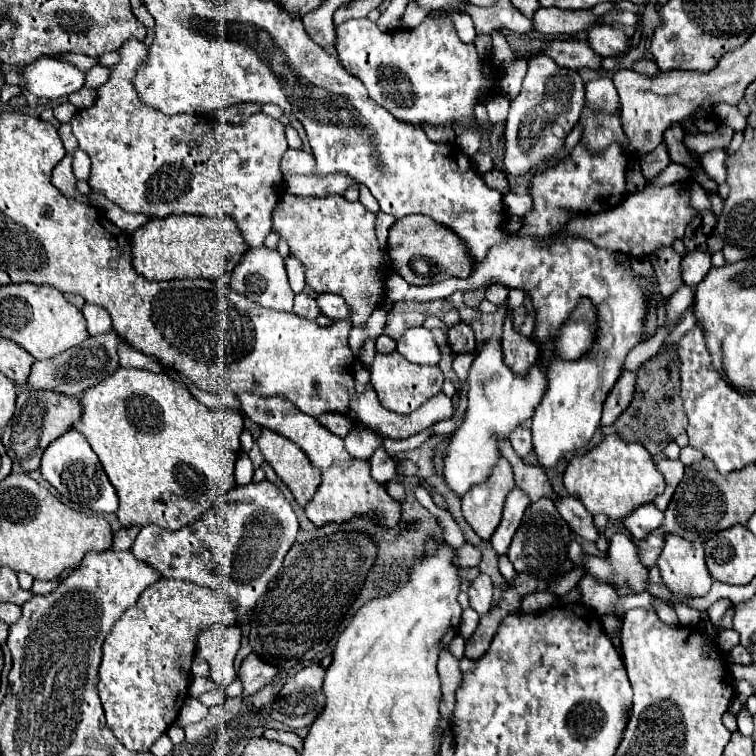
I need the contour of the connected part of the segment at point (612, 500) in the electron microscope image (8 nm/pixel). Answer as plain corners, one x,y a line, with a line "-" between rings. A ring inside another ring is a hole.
608,435
594,449
586,451
580,457
570,459
570,463
564,471
564,487
568,489
568,493
574,499
582,501
584,507
592,515
604,513
610,521
622,521
622,517
628,517
630,513
634,513
634,509
638,509
638,505
652,503
654,497
658,497
664,491
664,477
662,477
662,473
658,473
650,453
640,443
624,443
618,435

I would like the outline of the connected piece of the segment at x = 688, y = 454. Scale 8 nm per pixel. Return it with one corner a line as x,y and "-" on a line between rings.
684,447
684,449
680,451
680,461
682,461
686,467
690,467
690,465
702,461
702,459
704,459
704,455
702,455
700,451
692,449
692,447

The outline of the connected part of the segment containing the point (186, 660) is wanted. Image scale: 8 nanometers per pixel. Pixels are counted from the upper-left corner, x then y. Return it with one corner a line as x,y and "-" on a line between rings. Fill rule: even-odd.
160,579
156,581
154,585
150,585
136,601
134,607
130,607
112,627
110,635
106,637
104,641
104,655
102,655
102,665
100,665
100,683
98,683
98,693
100,693
100,701
102,701
102,707
104,707
104,713
106,713
106,723
108,727
114,731
114,735
118,737
118,741
122,741
122,745
130,751
148,751
154,741
164,735
168,731
168,727
176,721
178,713
180,713
180,707
184,703
184,699
188,697
188,679
192,677
190,675
190,663
194,659
194,651
196,651
196,633
206,627
206,625
224,625
224,627
230,627
234,625
234,619
236,619
236,613
234,613
234,603
220,591
210,591
210,589
204,589
200,585
194,585
190,581
174,581
174,579

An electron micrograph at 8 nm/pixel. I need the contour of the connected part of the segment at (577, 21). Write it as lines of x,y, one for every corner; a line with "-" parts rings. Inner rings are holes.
540,7
534,17
534,31
542,35
556,35
556,33
578,33
586,31
594,25
594,15
588,11
564,11
564,9
546,9

